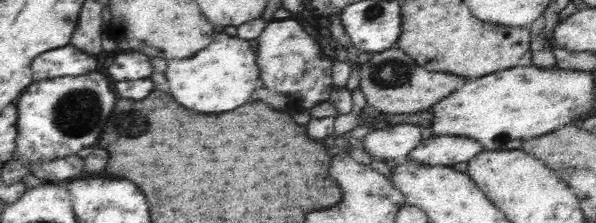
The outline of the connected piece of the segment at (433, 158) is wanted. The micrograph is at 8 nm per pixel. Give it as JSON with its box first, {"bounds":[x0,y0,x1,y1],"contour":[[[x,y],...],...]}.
{"bounds":[405,135,483,166],"contour":[[[437,135],[419,143],[406,155],[405,160],[417,164],[454,166],[456,163],[471,161],[483,150],[483,144],[475,139],[463,136]]]}

